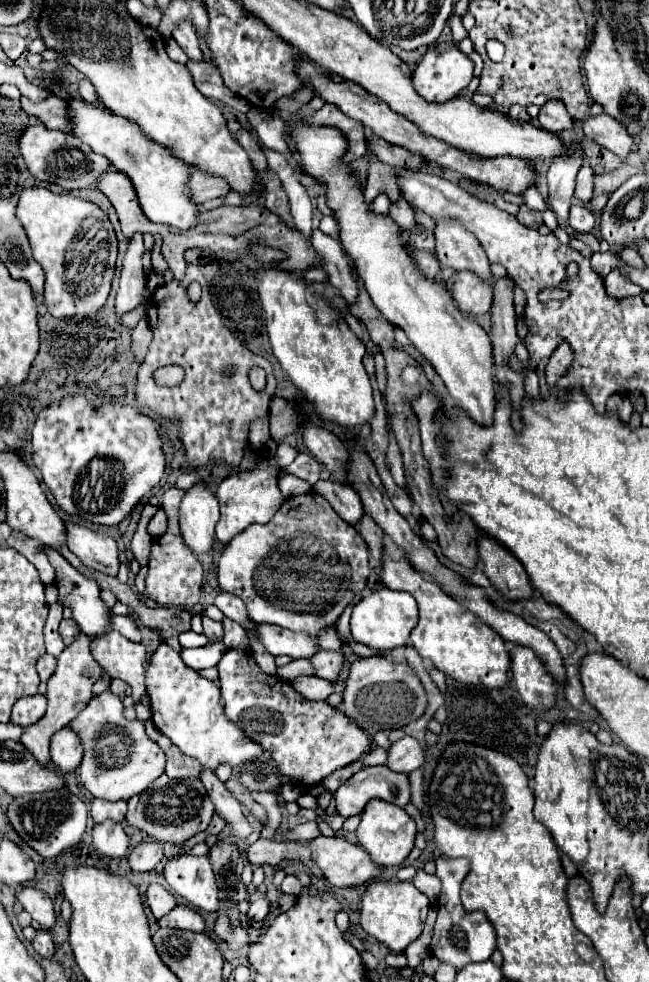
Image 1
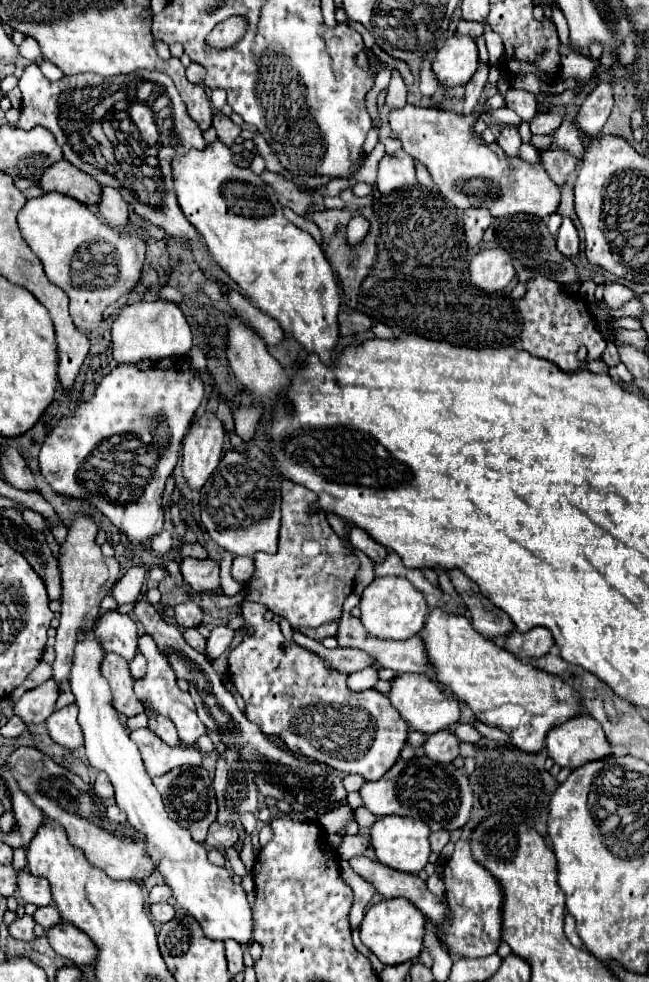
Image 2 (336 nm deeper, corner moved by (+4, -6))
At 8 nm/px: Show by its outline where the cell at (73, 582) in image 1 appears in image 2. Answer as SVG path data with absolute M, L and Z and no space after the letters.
M118 611L104 613L96 625L96 637L100 637L100 643L108 653L116 653L126 661L132 661L138 653L136 621L130 615Z

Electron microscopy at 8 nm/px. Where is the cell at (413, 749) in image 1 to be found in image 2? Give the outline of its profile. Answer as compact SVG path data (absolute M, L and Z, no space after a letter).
M444 729L444 731L428 735L426 743L422 747L424 747L424 751L426 751L426 755L430 759L436 759L440 763L454 761L460 755L460 749L458 749L460 747L460 739L450 729Z

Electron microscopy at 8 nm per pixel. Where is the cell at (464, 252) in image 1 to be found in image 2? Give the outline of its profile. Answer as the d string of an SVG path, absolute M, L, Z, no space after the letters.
M404 149L384 153L384 157L378 163L378 177L376 177L378 191L388 193L400 187L410 187L414 183L418 183L414 171L414 159Z

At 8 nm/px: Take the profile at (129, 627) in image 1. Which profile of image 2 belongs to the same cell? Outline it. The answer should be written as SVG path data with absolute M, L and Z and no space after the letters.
M138 653L138 655L130 661L130 673L132 673L134 679L142 679L142 677L144 677L144 673L146 673L146 659L144 659L144 655Z

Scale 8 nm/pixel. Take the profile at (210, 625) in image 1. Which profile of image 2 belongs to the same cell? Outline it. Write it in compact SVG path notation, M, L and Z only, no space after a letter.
M188 599L188 601L178 603L178 605L174 607L174 619L176 619L176 623L178 623L180 627L186 627L186 629L188 629L188 627L194 627L194 625L198 625L200 619L202 619L202 609L198 607L196 601Z

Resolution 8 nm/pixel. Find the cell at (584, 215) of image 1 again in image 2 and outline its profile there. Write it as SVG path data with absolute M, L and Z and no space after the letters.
M564 217L562 225L560 225L560 231L558 231L558 235L556 235L556 247L558 247L558 251L560 251L562 255L566 255L566 257L576 257L578 251L580 251L578 245L580 245L580 239L578 239L576 227L574 227L572 219Z

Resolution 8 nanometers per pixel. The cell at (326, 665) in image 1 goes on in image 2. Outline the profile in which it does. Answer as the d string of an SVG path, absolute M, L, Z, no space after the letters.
M292 629L294 633L294 641L314 653L318 653L330 667L336 667L338 671L344 671L344 673L354 673L354 671L360 671L364 667L370 667L376 663L376 659L362 651L362 649L352 649L352 647L336 647L336 649L326 649L322 643L314 641L314 639L308 639L306 635L298 633L296 629Z

